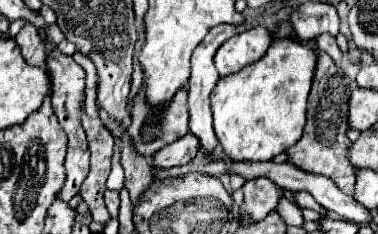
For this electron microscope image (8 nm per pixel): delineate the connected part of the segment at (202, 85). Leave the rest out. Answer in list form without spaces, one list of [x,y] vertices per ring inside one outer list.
[[[217,25],[213,27],[213,31],[209,31],[209,35],[205,35],[205,39],[195,47],[193,55],[191,55],[191,77],[189,77],[189,131],[193,135],[197,135],[201,139],[201,147],[211,151],[217,145],[217,137],[213,133],[213,113],[211,113],[211,103],[209,103],[209,95],[215,89],[217,81],[219,81],[219,73],[213,65],[213,55],[215,51],[223,45],[223,41],[227,41],[229,37],[233,37],[237,33],[235,25]]]

